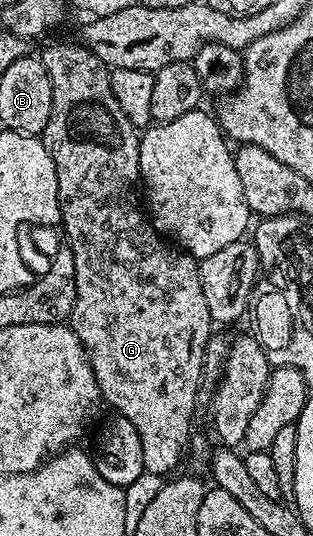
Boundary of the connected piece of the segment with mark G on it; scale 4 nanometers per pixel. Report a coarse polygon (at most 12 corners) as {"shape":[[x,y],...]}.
{"shape":[[81,43],[40,53],[74,330],[147,474],[190,437],[199,258],[138,206],[139,130]]}

